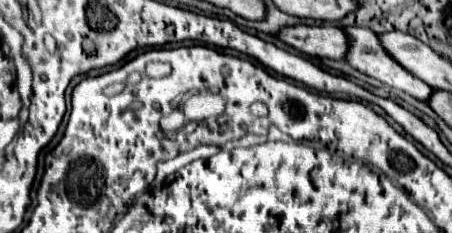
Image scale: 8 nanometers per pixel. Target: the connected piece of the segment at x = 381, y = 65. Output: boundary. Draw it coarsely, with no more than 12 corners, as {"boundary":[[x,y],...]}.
{"boundary":[[348,26],[344,60],[358,72],[428,100],[432,88],[408,74],[372,30]]}

